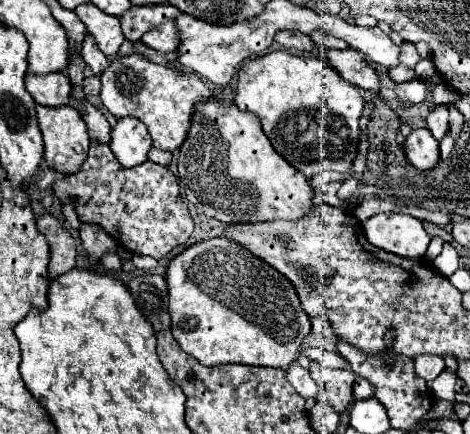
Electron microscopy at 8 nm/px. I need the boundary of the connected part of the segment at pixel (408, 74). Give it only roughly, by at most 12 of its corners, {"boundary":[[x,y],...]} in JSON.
{"boundary":[[401,67],[389,69],[393,81],[411,81],[413,69]]}

